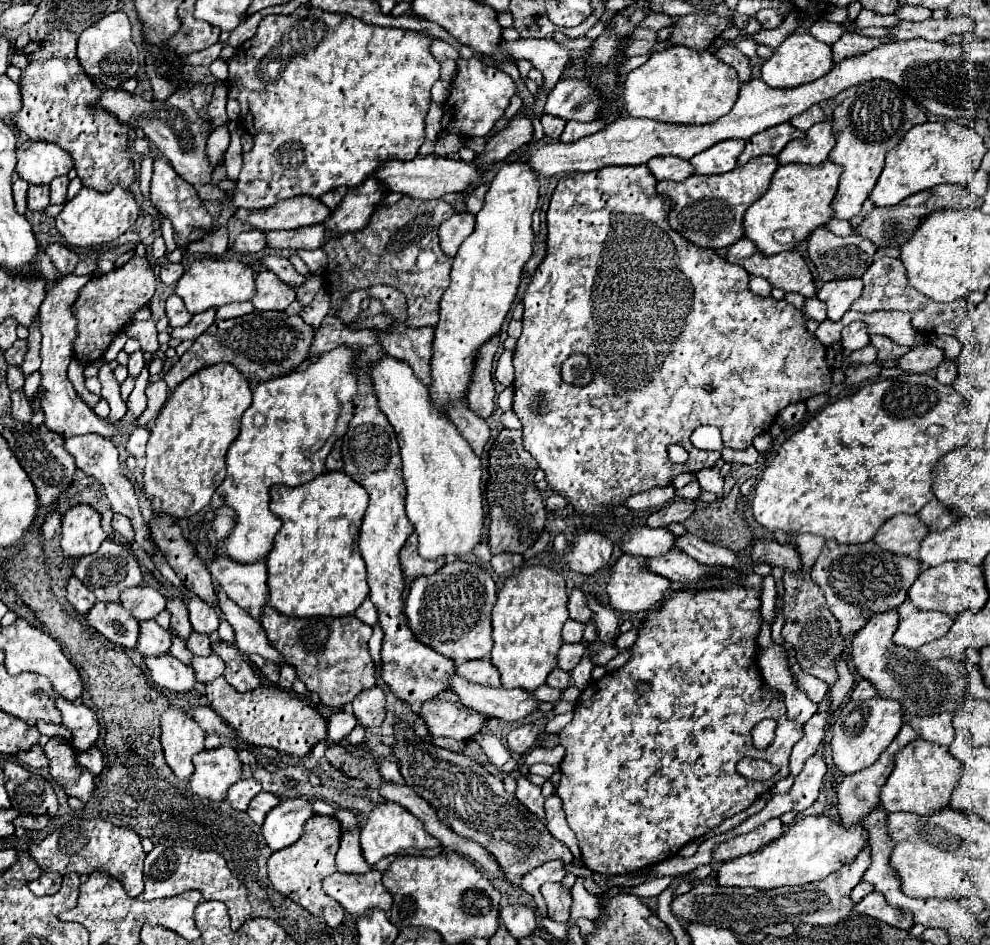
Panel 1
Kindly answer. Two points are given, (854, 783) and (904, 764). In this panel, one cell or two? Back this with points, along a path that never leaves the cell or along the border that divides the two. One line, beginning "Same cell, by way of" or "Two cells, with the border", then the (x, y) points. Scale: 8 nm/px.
Two cells, with the border (879, 805), (879, 791), (894, 769), (896, 754), (919, 737)

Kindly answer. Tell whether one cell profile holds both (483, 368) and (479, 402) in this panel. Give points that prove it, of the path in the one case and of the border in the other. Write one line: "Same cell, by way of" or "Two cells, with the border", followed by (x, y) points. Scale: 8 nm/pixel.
Same cell, by way of (483, 399)

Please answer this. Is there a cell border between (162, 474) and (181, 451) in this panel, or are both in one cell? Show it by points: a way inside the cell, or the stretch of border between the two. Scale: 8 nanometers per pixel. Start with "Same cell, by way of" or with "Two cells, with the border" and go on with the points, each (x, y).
Same cell, by way of (164, 462)

